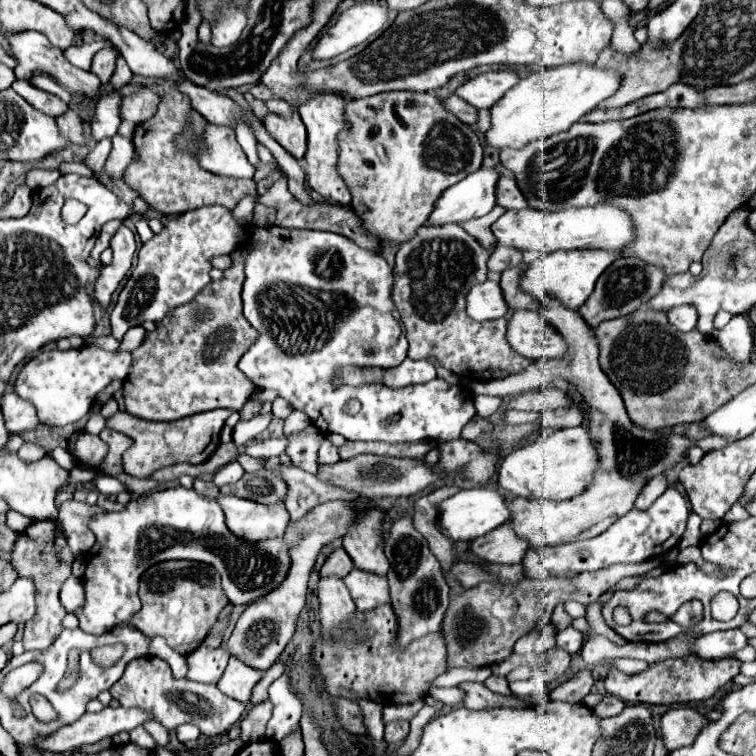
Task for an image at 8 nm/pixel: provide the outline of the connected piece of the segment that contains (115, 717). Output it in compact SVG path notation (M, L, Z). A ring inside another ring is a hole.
M105 708L97 714L85 714L71 726L63 726L57 734L41 738L37 748L51 752L73 752L83 744L99 742L105 736L113 736L121 730L131 732L137 726L153 720L153 714L145 708Z

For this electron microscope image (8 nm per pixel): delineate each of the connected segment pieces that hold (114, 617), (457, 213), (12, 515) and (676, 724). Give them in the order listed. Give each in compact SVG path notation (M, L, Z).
M165 488L151 496L129 502L121 512L103 512L89 522L97 542L87 552L85 606L77 610L79 628L89 634L105 634L115 624L129 620L139 608L139 578L157 562L197 560L221 574L223 592L233 606L261 600L285 580L291 568L289 546L283 538L269 538L249 544L233 536L217 500L199 494L195 488Z
M481 166L477 172L469 174L441 194L435 210L429 216L429 222L441 226L449 222L465 222L477 216L485 216L497 204L499 178L501 174L495 166Z
M10 510L6 515L7 525L14 531L20 533L23 532L31 522L32 520L30 518L27 518L14 510Z
M673 708L667 710L661 718L661 728L663 728L663 744L669 752L691 744L693 738L699 736L701 728L709 724L711 720L703 714L699 714L693 708Z

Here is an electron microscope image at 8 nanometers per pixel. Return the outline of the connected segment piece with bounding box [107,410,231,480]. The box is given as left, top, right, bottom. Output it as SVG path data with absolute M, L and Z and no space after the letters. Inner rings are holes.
M209 410L197 416L189 416L187 420L175 420L169 424L163 422L149 422L141 418L133 418L127 412L117 412L107 420L107 428L123 432L133 438L133 446L125 458L125 470L129 476L139 480L151 480L153 472L173 466L173 464L201 464L209 460L213 450L219 446L219 434L229 418L229 410Z

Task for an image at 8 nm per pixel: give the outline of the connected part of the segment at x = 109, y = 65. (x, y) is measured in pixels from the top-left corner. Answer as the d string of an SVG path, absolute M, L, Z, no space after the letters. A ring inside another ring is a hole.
M103 48L103 50L99 50L99 52L95 54L91 72L95 72L103 84L107 84L109 78L113 76L117 56L119 56L119 52L117 52L115 48Z

